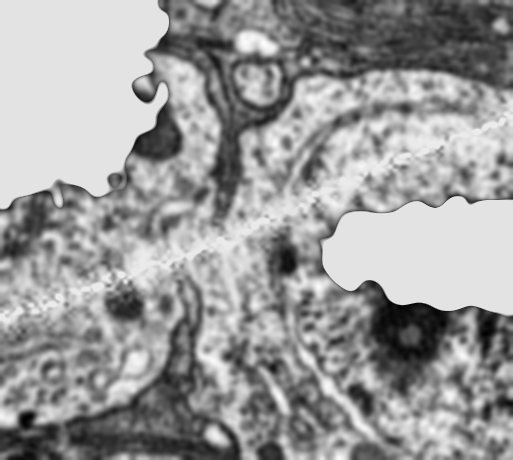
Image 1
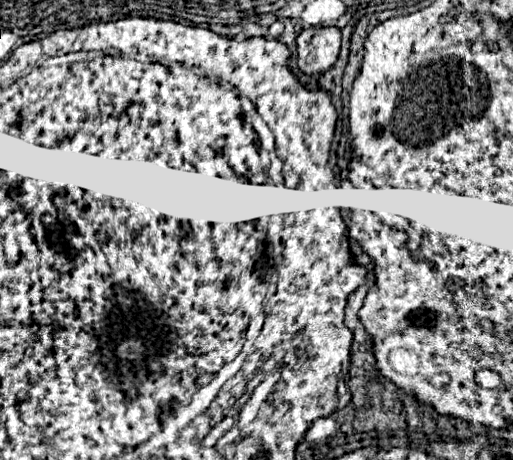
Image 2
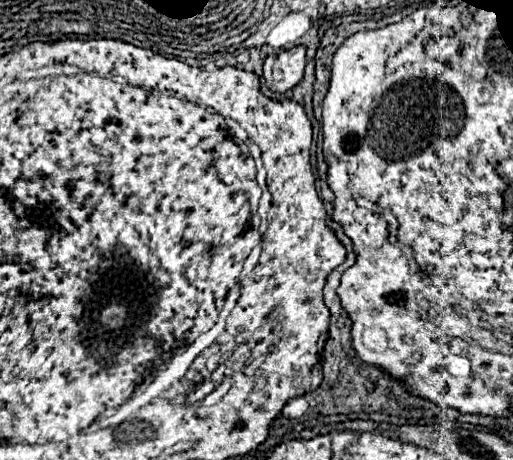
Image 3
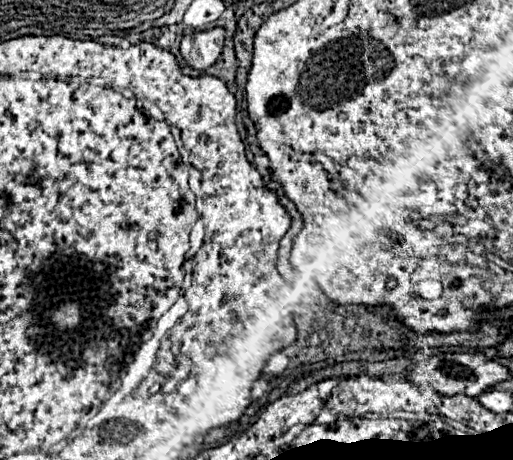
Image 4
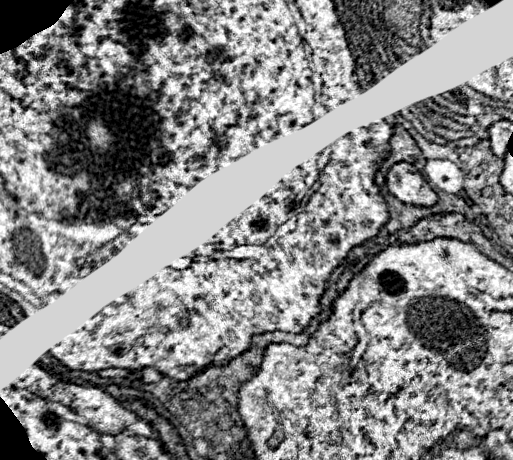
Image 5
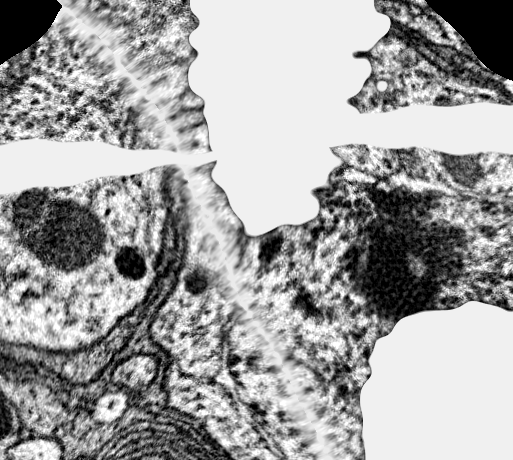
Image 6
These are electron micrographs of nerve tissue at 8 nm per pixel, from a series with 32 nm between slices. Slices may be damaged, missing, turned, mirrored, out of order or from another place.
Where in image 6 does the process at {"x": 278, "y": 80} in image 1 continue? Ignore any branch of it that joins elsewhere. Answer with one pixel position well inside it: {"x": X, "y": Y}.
{"x": 140, "y": 371}

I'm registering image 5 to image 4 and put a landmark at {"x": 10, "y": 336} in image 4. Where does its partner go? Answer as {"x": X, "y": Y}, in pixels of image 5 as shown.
{"x": 52, "y": 90}

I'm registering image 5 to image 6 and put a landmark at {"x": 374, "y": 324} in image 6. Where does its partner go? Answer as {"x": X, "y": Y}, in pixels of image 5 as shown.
{"x": 164, "y": 96}

